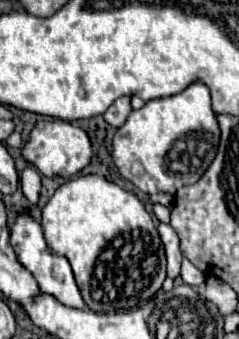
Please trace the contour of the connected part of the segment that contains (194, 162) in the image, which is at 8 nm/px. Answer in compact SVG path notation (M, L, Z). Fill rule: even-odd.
M195 81L177 95L147 101L141 109L131 111L125 125L121 125L117 129L117 133L113 135L113 161L119 169L119 173L125 179L129 179L137 189L141 189L149 195L151 193L153 195L155 193L171 193L173 195L177 189L181 189L185 185L193 185L201 179L201 175L207 171L207 167L213 163L213 159L217 155L219 137L221 137L221 129L217 123L217 115L211 107L209 89L205 83ZM135 165L139 165L137 167L139 173L133 173Z

